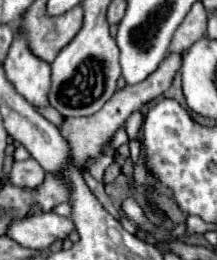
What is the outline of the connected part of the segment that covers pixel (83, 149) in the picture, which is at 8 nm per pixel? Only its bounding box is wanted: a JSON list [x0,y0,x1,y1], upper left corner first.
[60,54,182,170]

